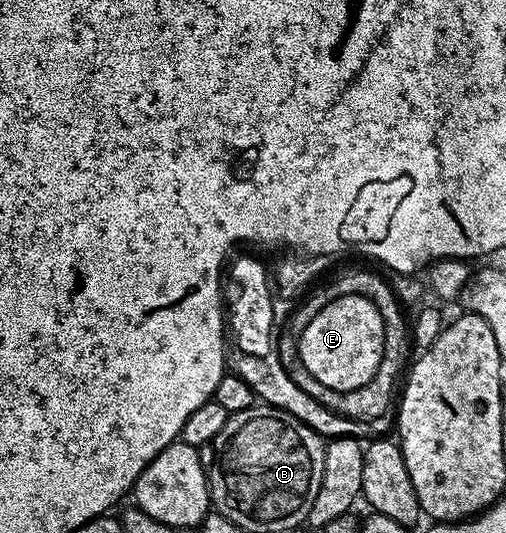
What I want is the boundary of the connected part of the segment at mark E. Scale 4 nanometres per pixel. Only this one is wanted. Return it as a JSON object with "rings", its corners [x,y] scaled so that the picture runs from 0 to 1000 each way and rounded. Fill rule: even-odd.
{"rings":[[[678,553],[617,593],[593,629],[593,675],[636,722],[662,734],[708,730],[739,707],[759,660],[755,587],[719,553]]]}

